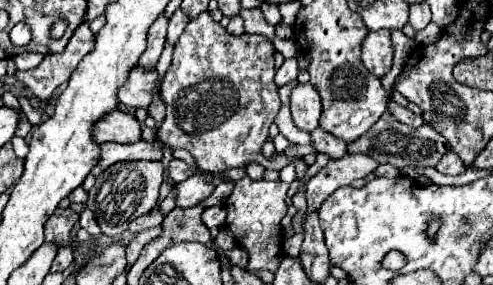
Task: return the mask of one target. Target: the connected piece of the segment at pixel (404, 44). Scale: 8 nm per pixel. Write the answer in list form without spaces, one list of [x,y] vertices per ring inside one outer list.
[[[392,31],[392,41],[394,41],[394,65],[390,69],[390,73],[382,79],[382,85],[384,89],[388,91],[388,95],[392,97],[392,85],[394,85],[394,79],[400,75],[406,59],[408,59],[408,51],[412,51],[414,47],[414,41],[408,39],[402,31]]]

